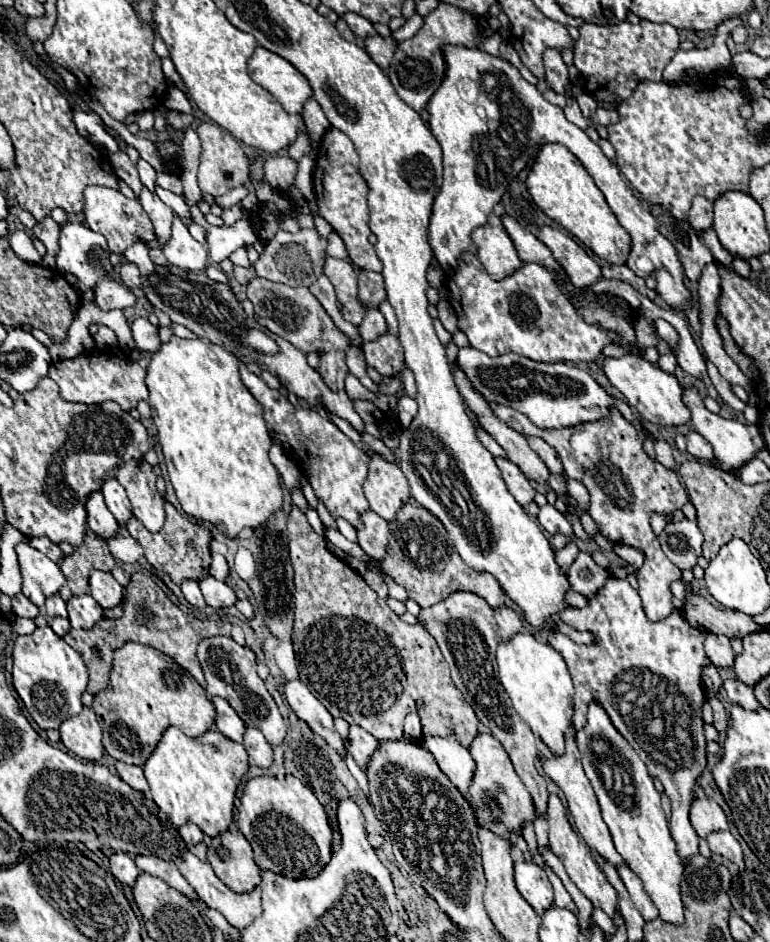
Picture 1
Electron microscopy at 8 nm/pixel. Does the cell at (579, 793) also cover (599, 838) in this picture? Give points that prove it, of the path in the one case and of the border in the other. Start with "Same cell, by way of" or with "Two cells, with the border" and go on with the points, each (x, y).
Same cell, by way of (592, 825)

